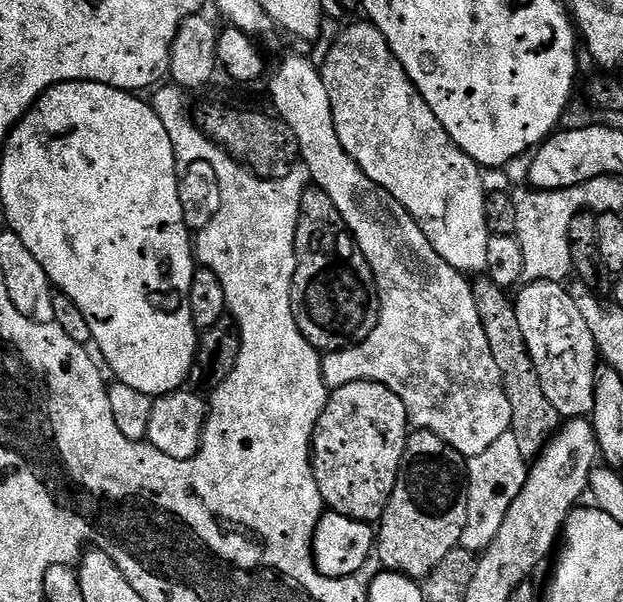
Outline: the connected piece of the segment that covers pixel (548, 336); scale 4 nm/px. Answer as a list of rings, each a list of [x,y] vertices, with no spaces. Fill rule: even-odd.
[[[539,280],[526,282],[522,287],[522,291],[515,295],[517,320],[546,400],[565,419],[588,416],[593,410],[599,352],[587,329],[587,321],[579,317],[572,294],[561,283]]]

